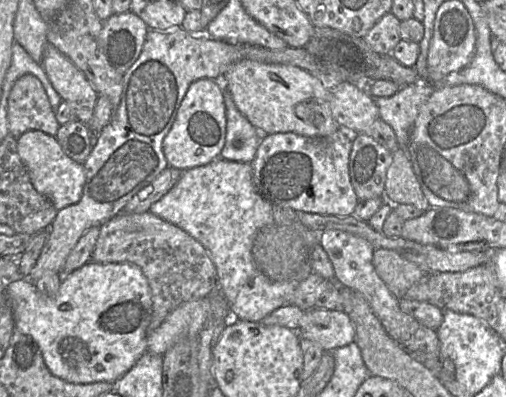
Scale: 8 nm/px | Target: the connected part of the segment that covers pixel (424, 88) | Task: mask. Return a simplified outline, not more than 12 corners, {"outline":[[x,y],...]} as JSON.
{"outline":[[419,81],[374,98],[379,118],[405,149],[419,109],[434,89]]}

